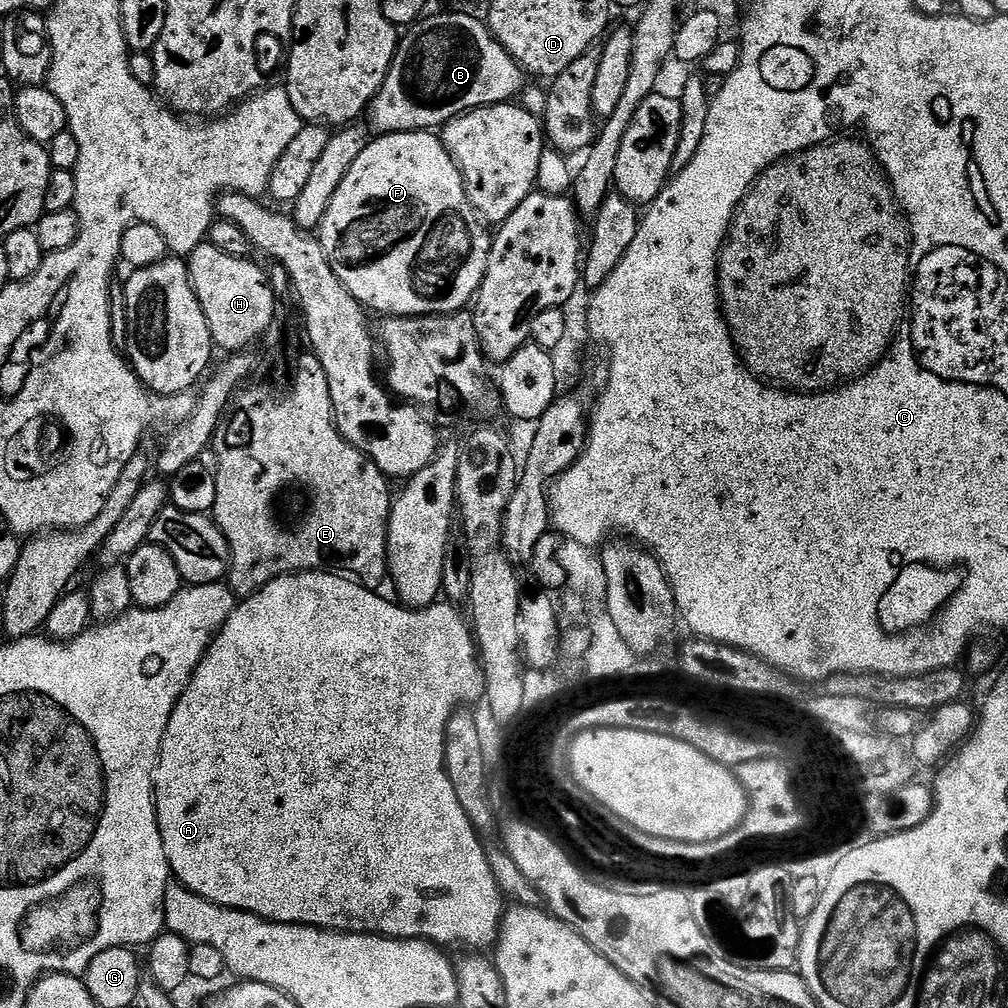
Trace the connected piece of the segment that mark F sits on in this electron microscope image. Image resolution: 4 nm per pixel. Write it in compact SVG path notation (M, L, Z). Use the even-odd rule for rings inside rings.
M435 131L427 132L390 132L369 139L366 150L358 154L354 166L342 178L330 206L326 210L326 218L318 229L318 239L328 259L328 264L338 274L338 278L350 290L356 301L365 309L381 312L381 317L389 316L445 316L447 312L463 312L473 303L480 291L480 283L488 269L488 255L492 249L492 236L476 207L470 202L468 192L464 188L464 173L460 165L448 151L443 139Z

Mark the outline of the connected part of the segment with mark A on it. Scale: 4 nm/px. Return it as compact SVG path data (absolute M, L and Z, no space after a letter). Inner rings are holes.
M313 570L274 578L265 588L261 588L253 596L243 597L237 603L236 609L220 627L220 633L216 635L216 639L200 659L200 665L196 667L196 673L188 683L188 688L176 704L172 723L166 726L166 734L162 738L160 762L156 765L156 813L162 842L166 846L168 867L171 875L194 894L218 906L237 908L260 916L264 920L272 920L275 924L308 924L311 928L331 928L334 932L363 932L369 936L391 936L393 940L426 940L437 946L465 944L468 947L465 949L468 950L488 950L498 939L500 922L506 911L506 900L494 874L491 873L490 863L487 862L486 844L480 841L483 840L481 833L477 832L470 818L466 818L466 810L462 810L462 802L458 802L458 794L454 794L454 786L450 783L448 771L444 768L444 735L453 712L457 711L458 706L463 705L460 704L463 700L481 699L484 690L476 637L469 617L465 613L463 616L452 604L437 602L428 608L413 610L395 599L387 600L386 597L379 596L380 594L379 591L366 588L363 583L347 575L337 574L332 570Z

